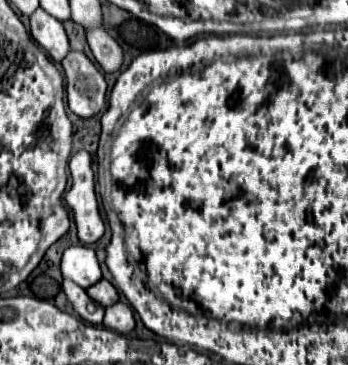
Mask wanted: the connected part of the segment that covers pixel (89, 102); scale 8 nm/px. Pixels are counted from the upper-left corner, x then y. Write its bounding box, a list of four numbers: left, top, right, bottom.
[62,52,106,118]

